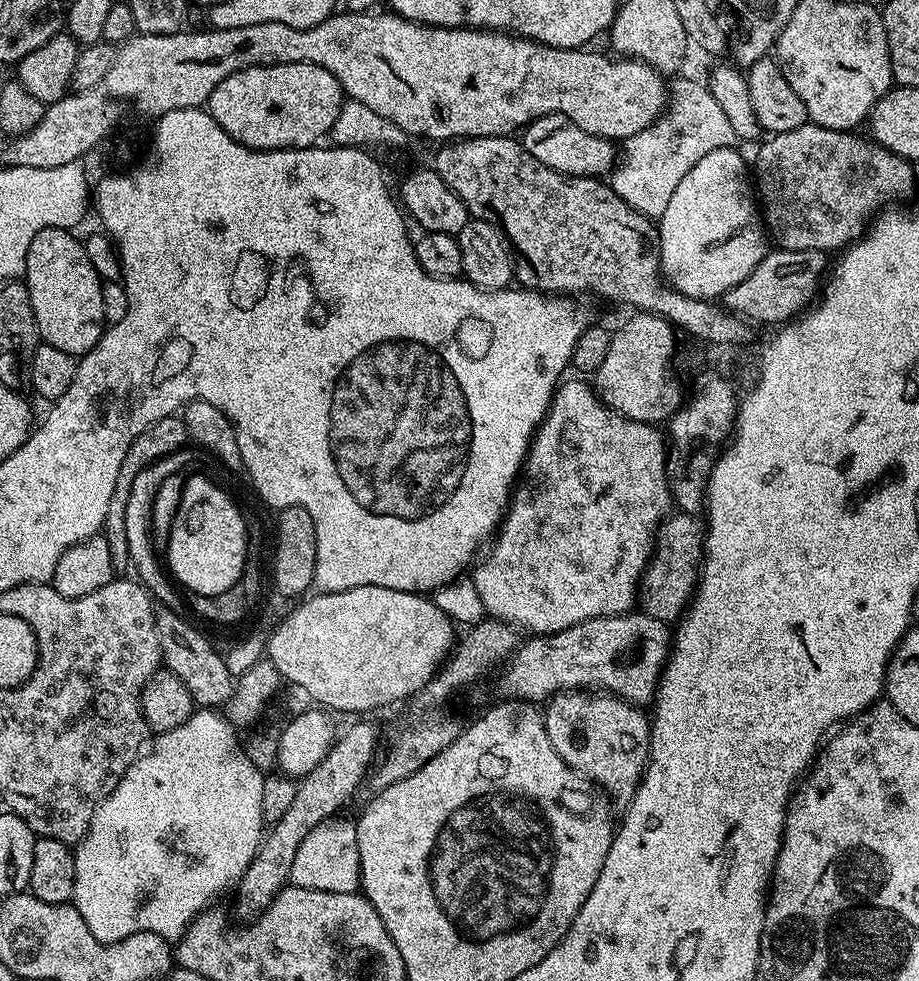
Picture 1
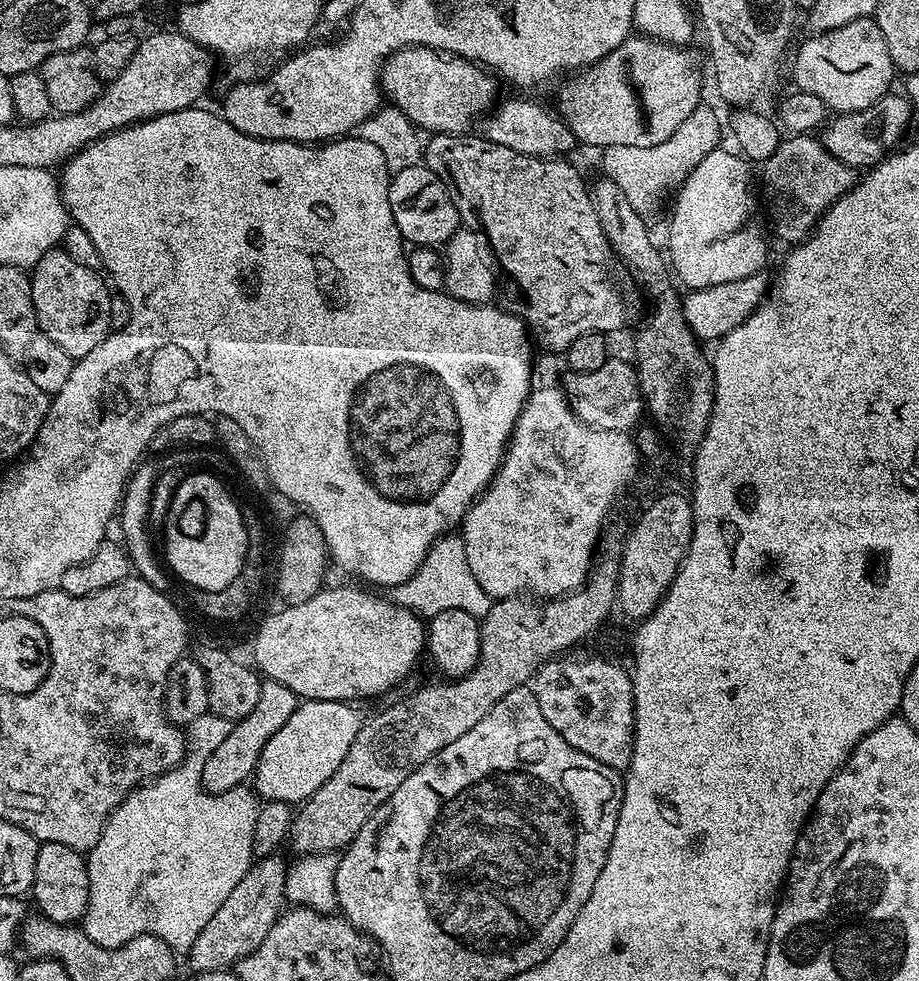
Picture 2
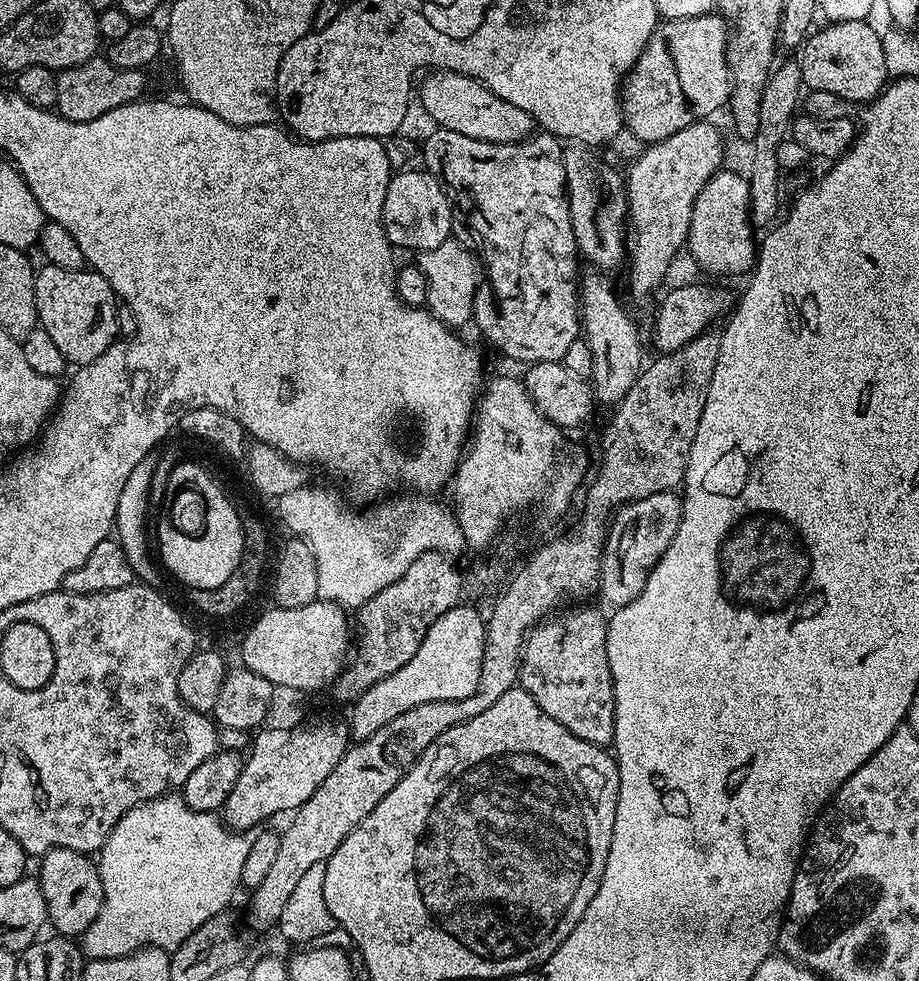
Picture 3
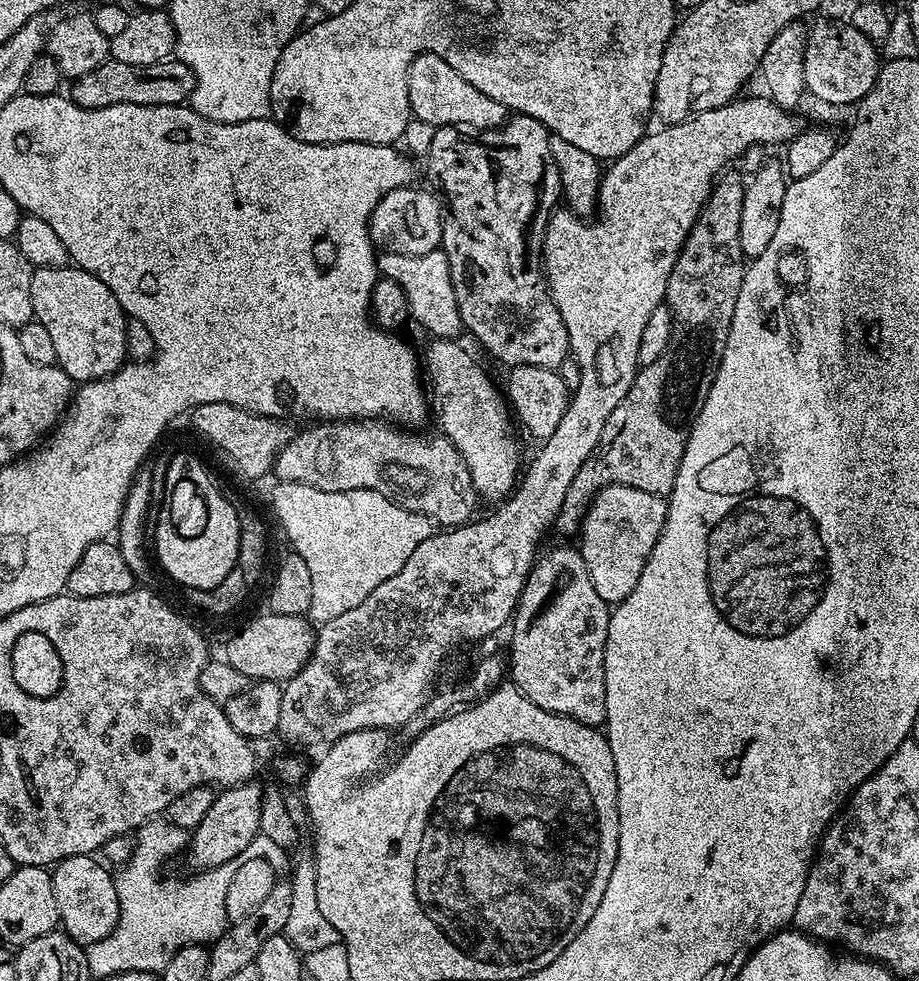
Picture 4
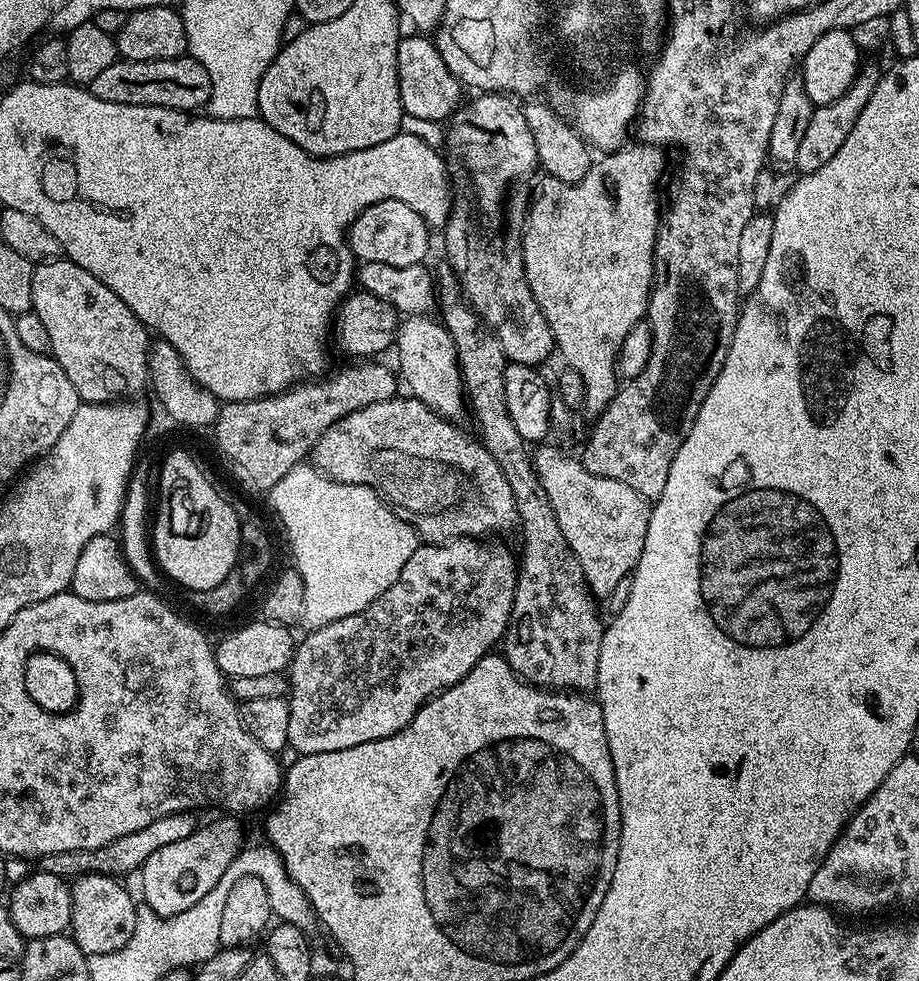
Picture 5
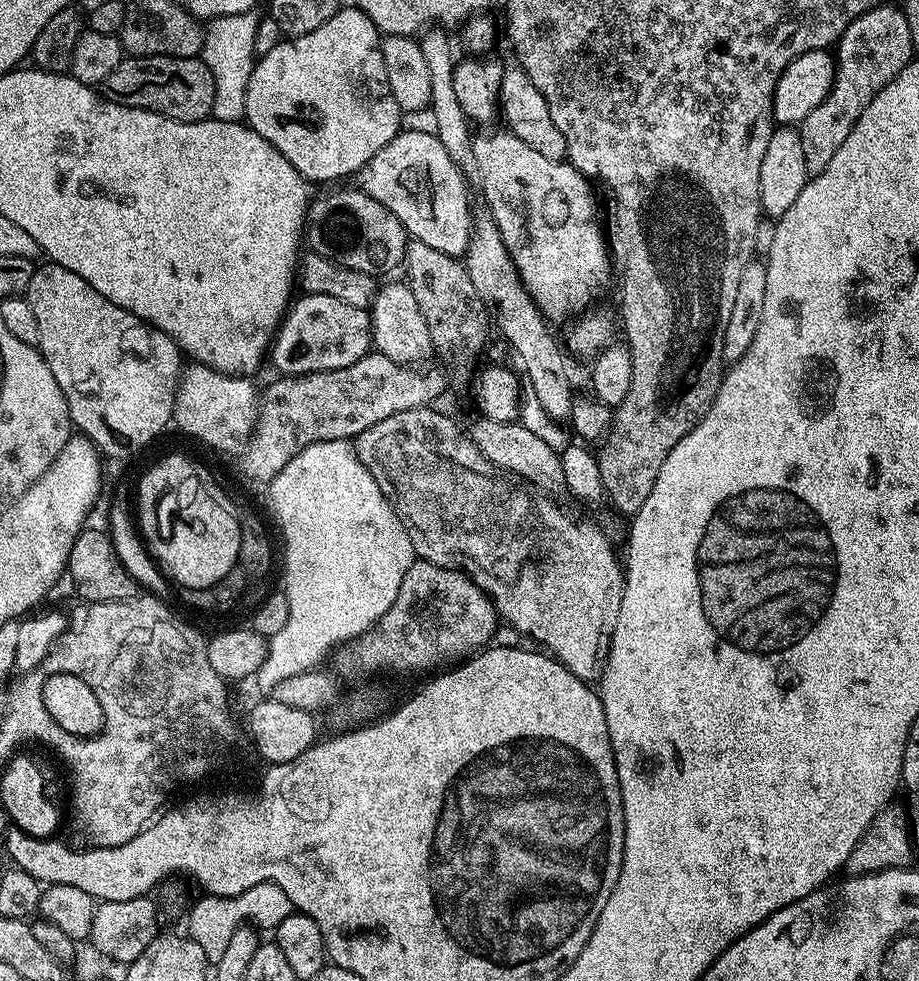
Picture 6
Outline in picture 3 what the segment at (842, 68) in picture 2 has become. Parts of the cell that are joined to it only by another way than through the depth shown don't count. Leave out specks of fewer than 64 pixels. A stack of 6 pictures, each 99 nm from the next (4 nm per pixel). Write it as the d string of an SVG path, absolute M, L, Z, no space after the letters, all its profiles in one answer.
M868 20L832 22L814 38L804 41L798 63L804 84L811 91L829 91L855 102L871 102L884 91L890 77L886 70L886 54L882 50L881 33L871 28Z

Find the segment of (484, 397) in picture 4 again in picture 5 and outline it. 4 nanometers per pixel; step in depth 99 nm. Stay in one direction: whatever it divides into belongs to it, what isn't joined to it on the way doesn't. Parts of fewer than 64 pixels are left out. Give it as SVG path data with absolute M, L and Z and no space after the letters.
M409 316L400 325L396 334L394 353L400 363L398 376L408 383L413 397L421 400L429 410L444 420L459 421L460 415L466 412L464 383L460 377L458 354L454 350L454 340L444 329L439 319L427 316Z

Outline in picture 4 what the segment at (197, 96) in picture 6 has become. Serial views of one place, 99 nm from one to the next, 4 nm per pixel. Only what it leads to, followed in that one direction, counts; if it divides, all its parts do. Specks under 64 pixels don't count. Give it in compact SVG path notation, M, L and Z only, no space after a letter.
M169 58L150 66L130 66L126 62L107 59L90 74L82 74L71 81L70 98L83 108L101 108L119 104L137 104L138 106L183 105L196 88L196 79L190 66L181 60Z

